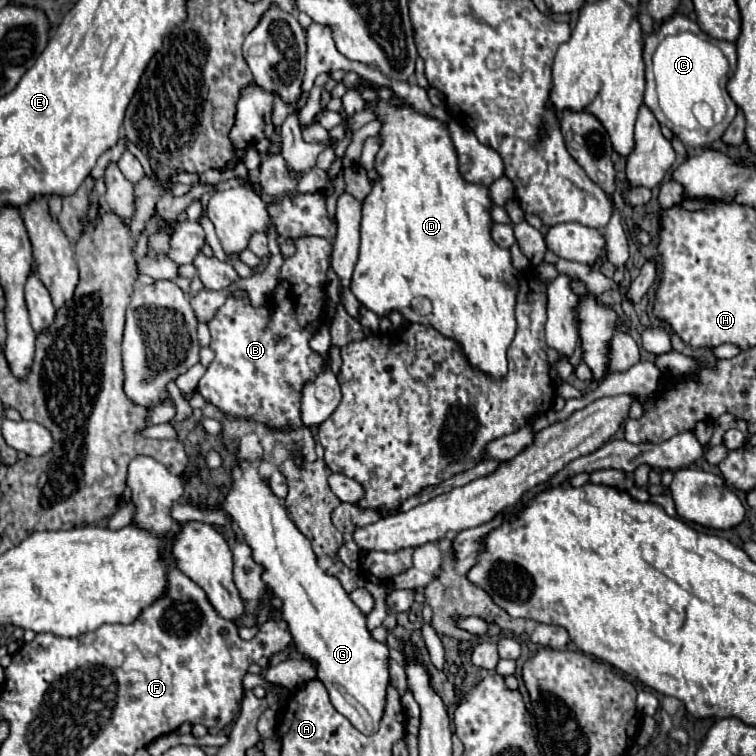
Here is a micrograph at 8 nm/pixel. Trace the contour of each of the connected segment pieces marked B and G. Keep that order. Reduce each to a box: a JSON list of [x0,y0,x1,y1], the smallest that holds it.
[[197,236,331,430],[223,462,389,734]]

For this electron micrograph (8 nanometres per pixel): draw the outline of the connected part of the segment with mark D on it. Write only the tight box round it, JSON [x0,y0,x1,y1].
[351,88,517,378]

